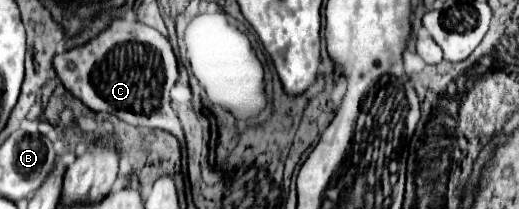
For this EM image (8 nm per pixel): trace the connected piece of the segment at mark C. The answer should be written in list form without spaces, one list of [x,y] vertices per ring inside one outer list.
[[[116,20],[112,28],[76,50],[76,62],[66,64],[66,52],[52,58],[56,76],[78,100],[96,112],[110,112],[132,126],[162,128],[184,140],[180,120],[170,108],[170,88],[178,80],[178,60],[166,36],[154,28]]]

